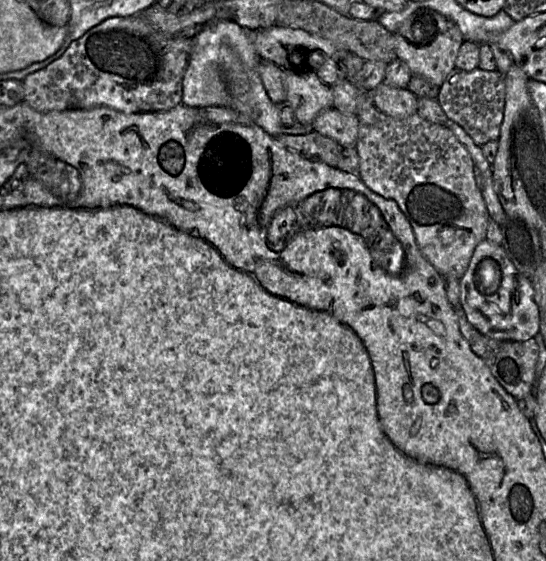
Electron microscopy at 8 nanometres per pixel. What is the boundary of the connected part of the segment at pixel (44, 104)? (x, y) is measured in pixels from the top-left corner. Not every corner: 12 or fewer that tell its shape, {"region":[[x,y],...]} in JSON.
{"region":[[108,18],[22,80],[39,112],[182,104],[192,38]]}

